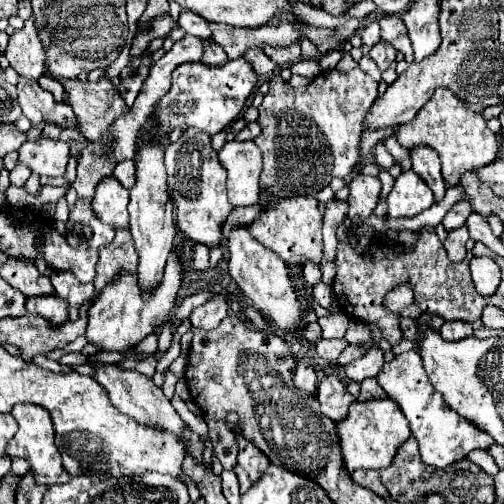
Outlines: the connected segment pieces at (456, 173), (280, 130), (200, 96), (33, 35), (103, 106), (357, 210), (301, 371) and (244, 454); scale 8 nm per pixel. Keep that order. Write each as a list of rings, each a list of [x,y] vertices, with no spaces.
[[[445,87],[435,89],[433,97],[419,109],[415,119],[397,127],[395,137],[405,149],[413,149],[417,145],[427,145],[435,149],[441,159],[443,179],[449,187],[455,185],[463,177],[463,173],[493,163],[499,153],[499,139],[493,131],[487,129],[481,113],[467,111],[465,105]]]
[[[359,67],[341,73],[337,69],[317,75],[307,87],[291,87],[281,75],[271,77],[271,89],[259,105],[261,135],[255,139],[255,145],[263,153],[263,171],[261,171],[261,193],[269,203],[275,203],[285,197],[297,195],[317,195],[323,187],[331,183],[333,177],[345,179],[359,161],[359,137],[363,133],[363,115],[377,97],[377,83]]]
[[[239,57],[229,61],[223,67],[205,67],[203,63],[183,63],[173,71],[173,81],[169,93],[153,107],[153,121],[157,131],[167,137],[173,129],[201,129],[207,135],[215,135],[229,127],[245,107],[247,97],[251,95],[257,83],[257,75],[249,63]]]
[[[29,19],[25,21],[25,27],[21,31],[15,31],[9,37],[9,45],[3,53],[9,61],[9,65],[27,79],[37,79],[43,75],[43,61],[45,61],[45,51],[41,47],[41,41],[37,37],[35,21]]]
[[[105,77],[85,83],[81,83],[79,79],[61,83],[65,91],[69,91],[67,105],[73,107],[83,135],[89,137],[89,141],[99,141],[101,137],[105,137],[109,125],[113,125],[113,121],[117,121],[117,117],[125,113],[125,109],[129,109],[119,91]]]
[[[357,173],[353,181],[349,183],[349,219],[357,225],[361,225],[371,211],[375,209],[381,193],[381,181],[379,177],[371,177],[365,173]]]
[[[299,361],[299,363],[297,363],[297,369],[295,369],[295,373],[293,373],[293,385],[295,385],[297,389],[303,389],[303,391],[315,395],[317,383],[319,383],[319,381],[317,381],[317,373],[313,371],[313,367],[311,367],[309,363]]]
[[[237,437],[237,439],[239,439],[237,465],[249,473],[249,479],[253,483],[257,483],[257,479],[261,477],[261,473],[269,467],[269,459],[265,457],[265,453],[261,453],[261,449],[257,449],[247,439],[241,439],[241,437]]]

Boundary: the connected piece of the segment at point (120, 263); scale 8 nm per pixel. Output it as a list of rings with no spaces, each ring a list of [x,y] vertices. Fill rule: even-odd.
[[[115,229],[115,241],[99,249],[97,277],[93,281],[95,291],[101,293],[107,283],[111,283],[119,273],[137,273],[137,253],[133,247],[133,237],[129,229]]]

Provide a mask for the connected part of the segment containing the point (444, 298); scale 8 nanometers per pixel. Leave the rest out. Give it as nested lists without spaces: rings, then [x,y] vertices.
[[[433,227],[419,229],[417,241],[413,245],[377,241],[369,245],[365,253],[357,253],[349,243],[339,241],[335,269],[337,269],[337,275],[333,279],[333,291],[341,309],[347,315],[353,315],[355,319],[367,325],[377,325],[383,337],[391,345],[397,345],[399,341],[403,341],[403,329],[399,325],[401,315],[387,311],[387,307],[383,305],[383,299],[391,289],[403,283],[409,283],[415,295],[417,307],[421,307],[423,313],[431,313],[441,319],[467,319],[475,329],[475,337],[489,337],[489,331],[481,323],[481,311],[489,303],[489,299],[481,297],[473,289],[473,279],[471,279],[467,261],[451,263],[447,259],[447,253]]]

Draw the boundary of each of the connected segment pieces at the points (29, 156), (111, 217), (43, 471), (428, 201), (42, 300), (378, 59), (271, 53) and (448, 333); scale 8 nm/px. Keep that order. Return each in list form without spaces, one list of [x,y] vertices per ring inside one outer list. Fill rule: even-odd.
[[[35,139],[25,141],[21,149],[17,150],[19,159],[25,161],[25,165],[47,177],[63,177],[65,167],[69,161],[69,145],[55,139]]]
[[[103,177],[93,195],[93,211],[97,213],[97,217],[111,227],[127,227],[127,205],[129,191],[115,177]]]
[[[23,403],[23,405],[15,405],[11,415],[15,417],[15,421],[19,423],[19,431],[15,433],[15,437],[9,441],[7,445],[7,455],[9,457],[27,457],[29,465],[31,465],[31,473],[35,477],[35,481],[39,485],[55,485],[55,483],[65,483],[69,481],[67,471],[61,463],[61,455],[55,447],[55,431],[53,431],[53,423],[47,411],[43,411],[43,407],[33,405],[33,403]]]
[[[405,171],[397,177],[397,181],[387,197],[389,217],[393,217],[393,219],[415,217],[421,211],[425,211],[427,207],[431,207],[433,201],[435,201],[433,193],[425,185],[425,181],[421,181],[421,177],[417,177],[417,173]]]
[[[33,297],[27,299],[27,311],[45,317],[55,329],[67,321],[67,303],[61,297]]]
[[[379,39],[379,41],[371,47],[371,51],[369,51],[369,55],[371,55],[373,61],[377,63],[379,71],[385,71],[385,69],[395,61],[397,53],[399,53],[399,51],[395,49],[395,45],[389,43],[389,41],[383,41],[383,39]]]
[[[289,45],[289,47],[265,47],[263,49],[269,59],[273,59],[277,65],[291,65],[301,59],[301,47]]]
[[[445,321],[439,333],[445,341],[461,341],[465,337],[471,337],[473,329],[467,321]]]

